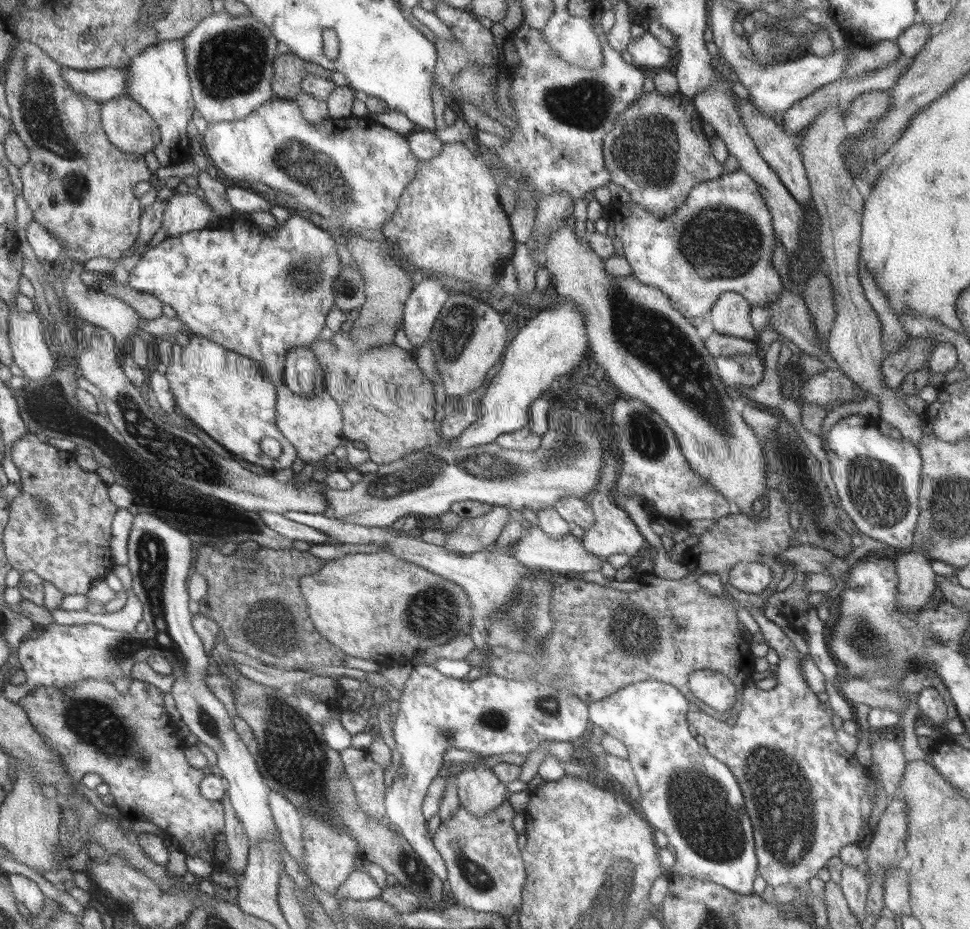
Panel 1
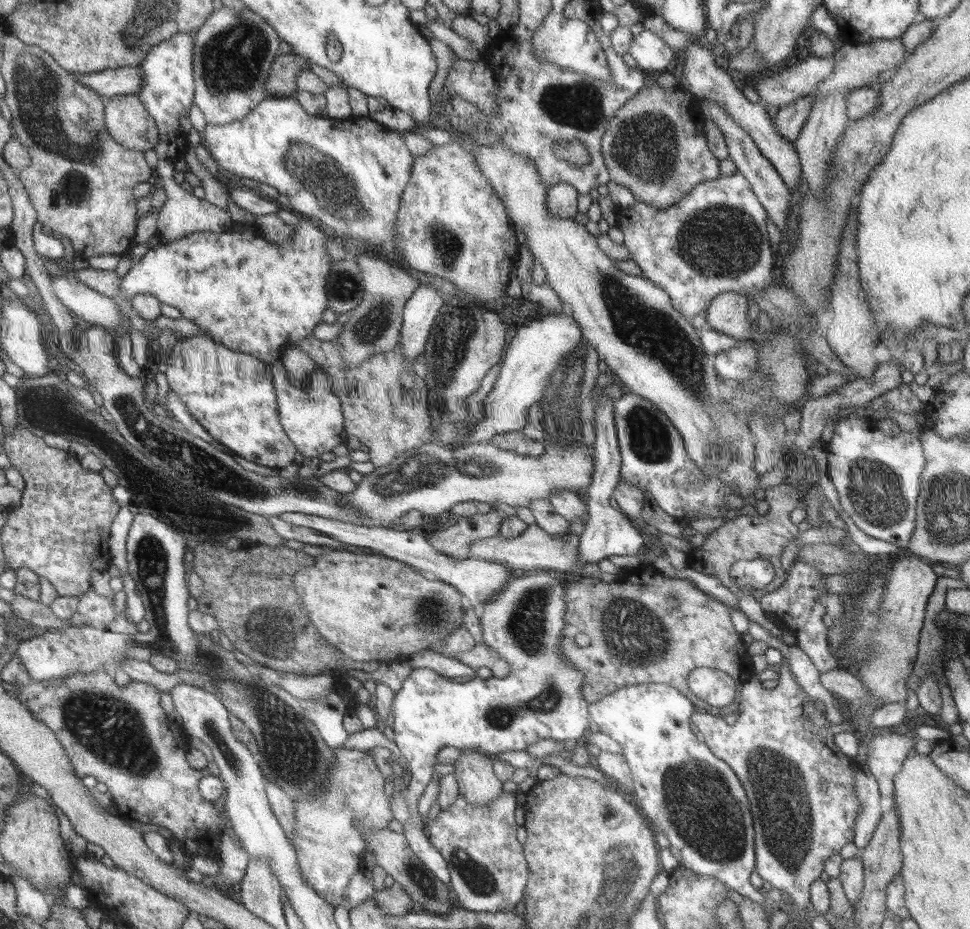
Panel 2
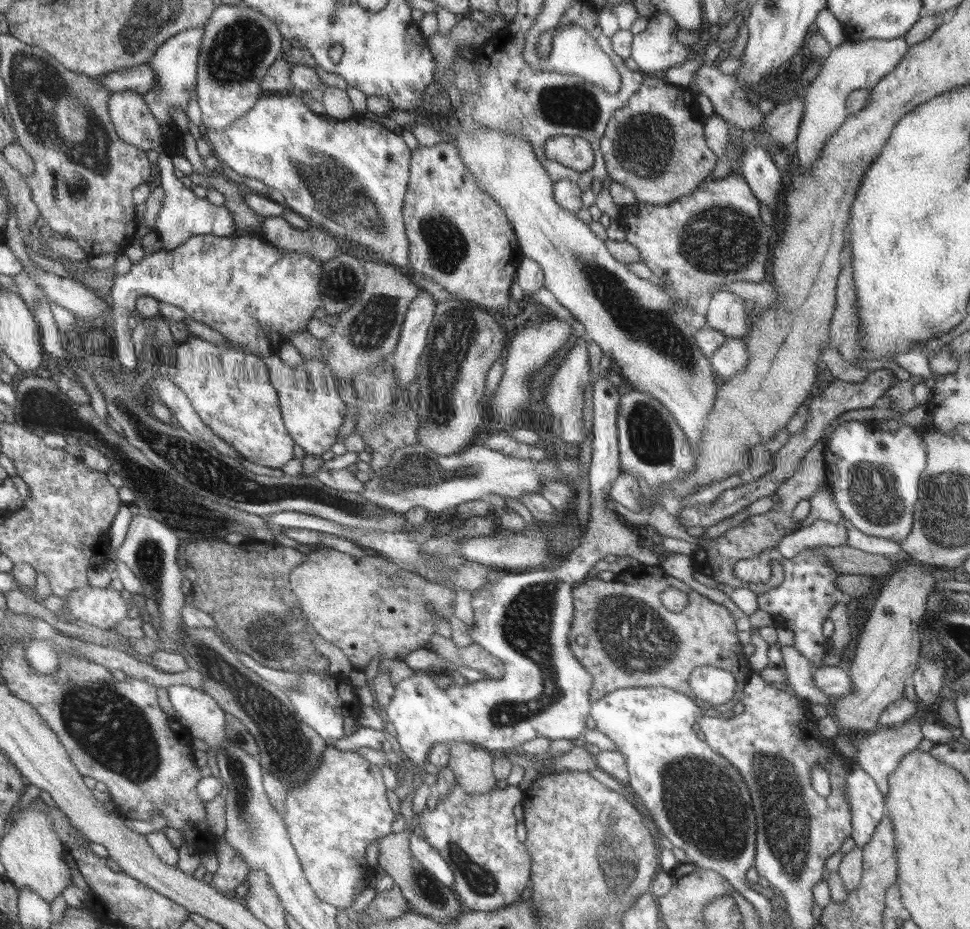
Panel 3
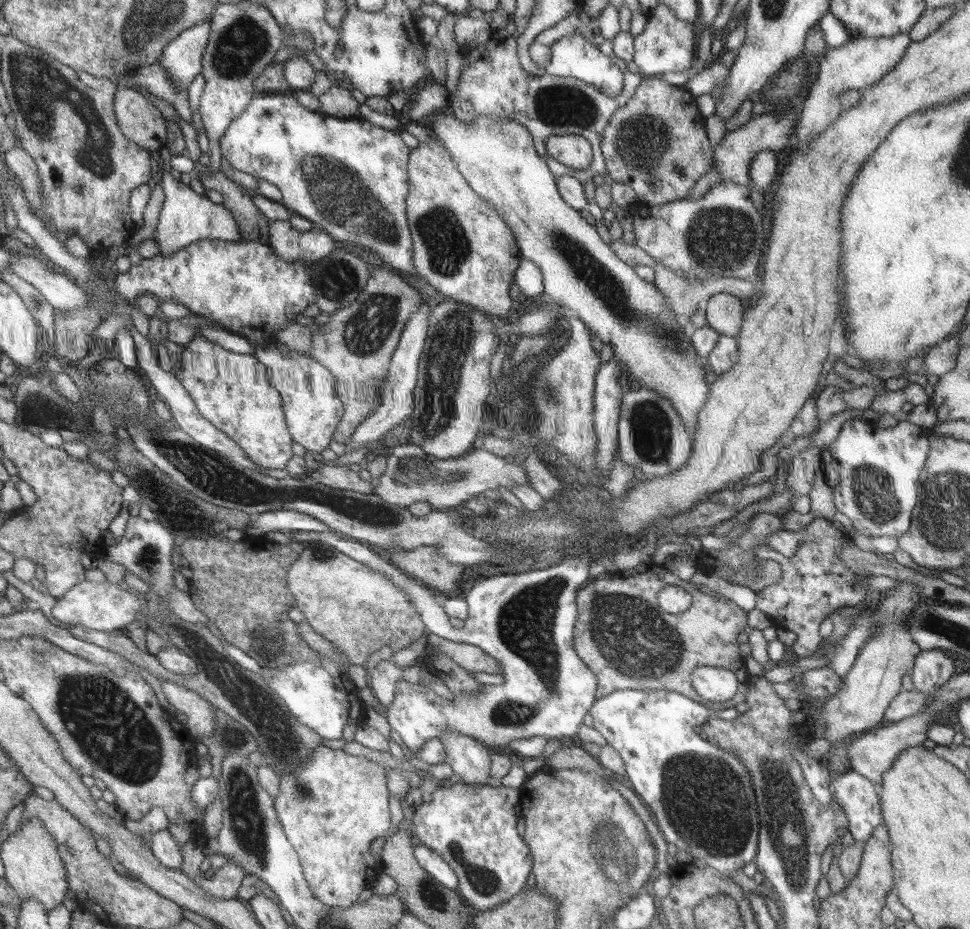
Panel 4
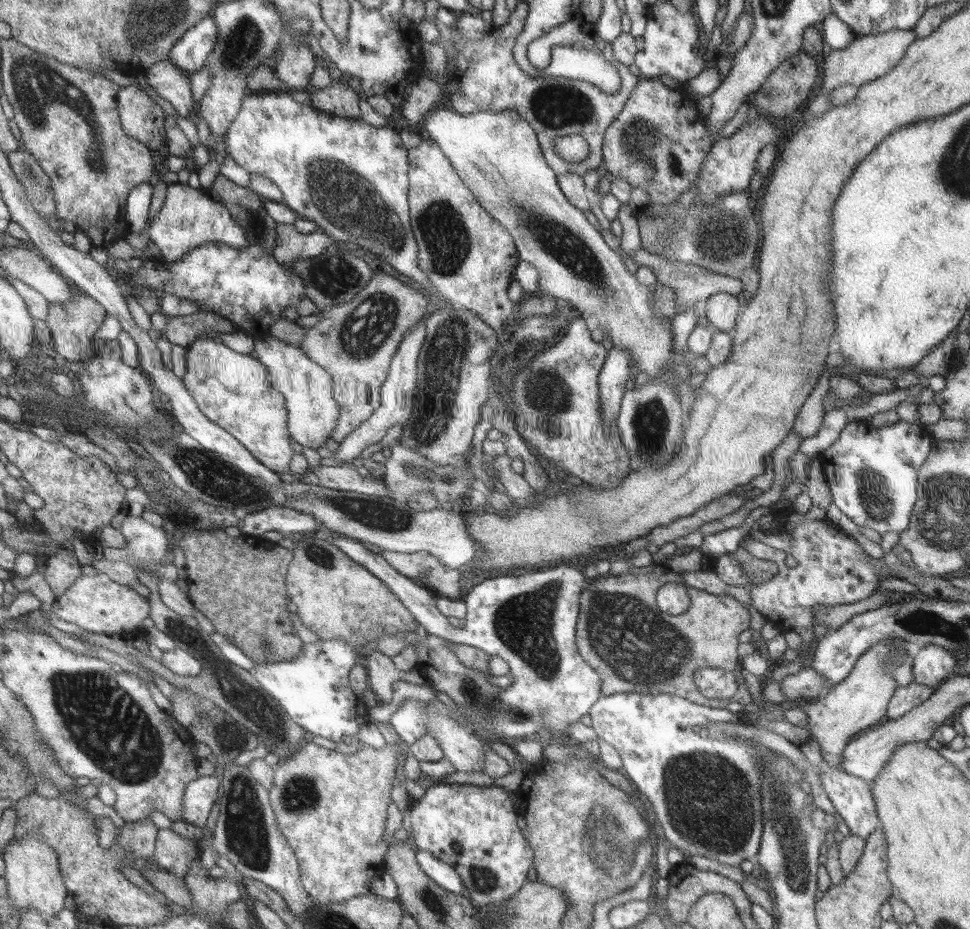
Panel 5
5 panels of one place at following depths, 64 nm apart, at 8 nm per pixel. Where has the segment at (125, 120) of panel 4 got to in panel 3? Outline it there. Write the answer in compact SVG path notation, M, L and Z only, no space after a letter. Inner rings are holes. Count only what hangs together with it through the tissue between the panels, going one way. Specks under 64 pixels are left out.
M115 92L109 98L110 120L122 140L142 151L156 152L163 142L164 128L137 92Z

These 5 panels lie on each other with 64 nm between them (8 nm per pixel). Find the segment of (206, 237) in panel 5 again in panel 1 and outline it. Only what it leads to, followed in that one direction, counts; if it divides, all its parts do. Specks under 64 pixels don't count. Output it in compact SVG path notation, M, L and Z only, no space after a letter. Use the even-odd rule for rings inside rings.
M171 190L166 202L162 227L166 229L168 237L216 228L223 223L224 217L218 216L212 205L200 200L193 191L178 195Z

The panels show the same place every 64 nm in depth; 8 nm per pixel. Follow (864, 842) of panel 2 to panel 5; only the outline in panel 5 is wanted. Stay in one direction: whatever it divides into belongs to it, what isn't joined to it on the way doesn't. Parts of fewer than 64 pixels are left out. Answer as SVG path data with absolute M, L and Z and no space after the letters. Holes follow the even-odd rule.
M812 739L810 742L802 744L800 747L804 753L806 760L820 768L820 780L823 784L824 792L826 792L828 798L830 798L836 812L842 816L844 822L851 830L851 834L859 836L866 841L868 837L875 831L881 828L882 823L877 815L876 801L872 792L873 784L868 782L859 776L847 773L842 769L836 769L830 766L821 754L821 744L818 741Z

